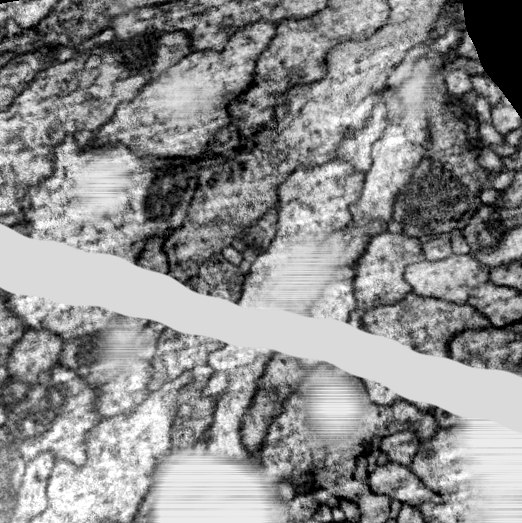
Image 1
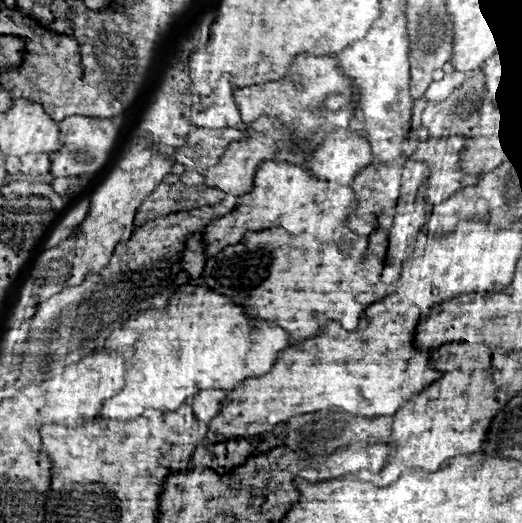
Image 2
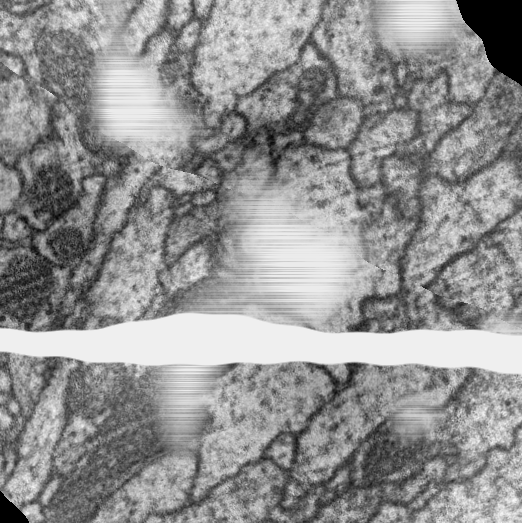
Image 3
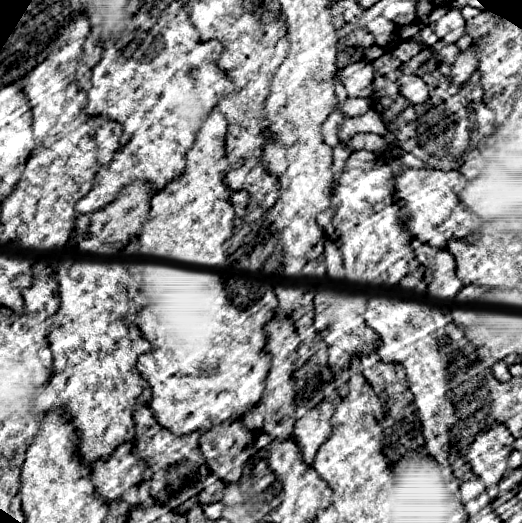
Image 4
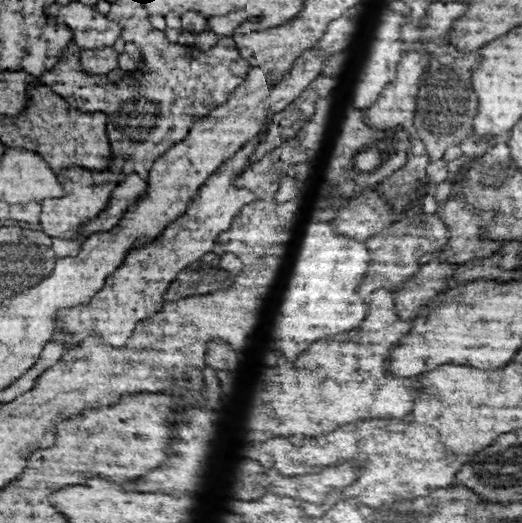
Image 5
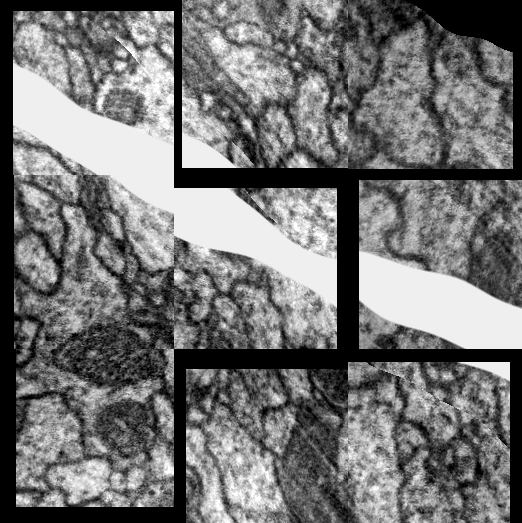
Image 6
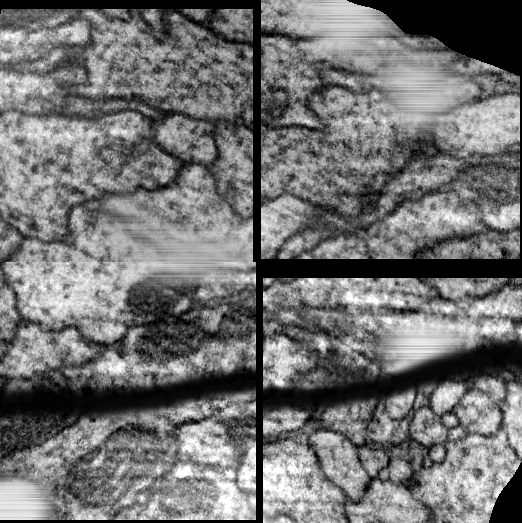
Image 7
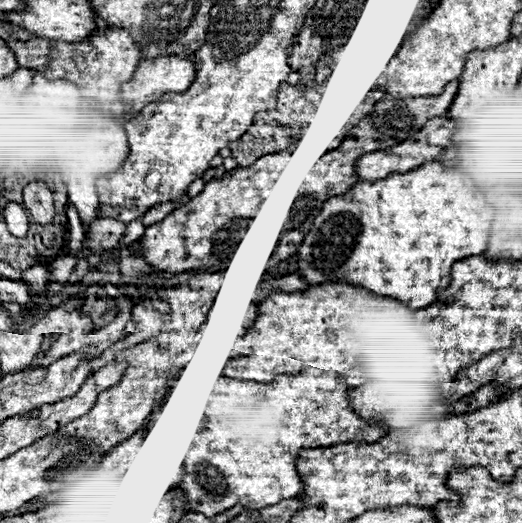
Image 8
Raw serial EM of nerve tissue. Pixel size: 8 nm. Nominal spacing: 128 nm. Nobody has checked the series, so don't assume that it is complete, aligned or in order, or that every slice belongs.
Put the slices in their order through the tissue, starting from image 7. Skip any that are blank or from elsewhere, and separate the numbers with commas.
7, 8, 4, 1, 5, 2, 3, 6

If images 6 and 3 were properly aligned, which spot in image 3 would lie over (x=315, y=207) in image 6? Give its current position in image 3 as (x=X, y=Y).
(x=331, y=214)

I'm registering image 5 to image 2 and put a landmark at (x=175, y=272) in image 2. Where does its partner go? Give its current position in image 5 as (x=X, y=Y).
(x=207, y=358)

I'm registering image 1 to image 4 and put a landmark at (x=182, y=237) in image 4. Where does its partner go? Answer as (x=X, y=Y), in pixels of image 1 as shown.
(x=163, y=113)

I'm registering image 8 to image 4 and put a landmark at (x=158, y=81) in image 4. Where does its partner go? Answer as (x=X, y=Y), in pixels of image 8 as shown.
(x=226, y=451)

